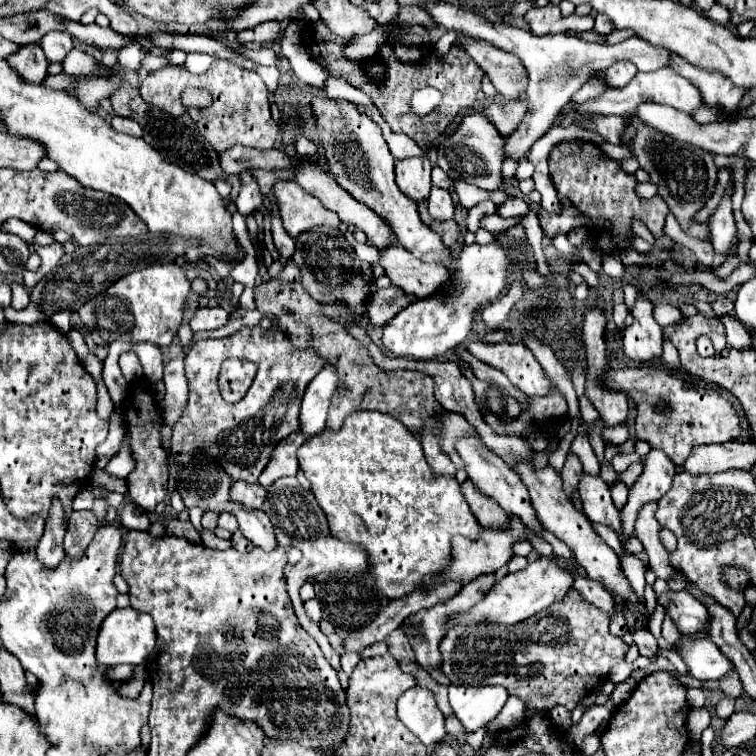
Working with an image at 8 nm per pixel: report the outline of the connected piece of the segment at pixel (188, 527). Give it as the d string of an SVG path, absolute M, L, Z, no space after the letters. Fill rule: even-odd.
M172 519L170 523L168 523L168 527L166 527L166 533L168 535L176 535L176 537L184 537L184 539L188 539L190 543L196 543L196 545L202 545L202 539L200 539L200 535L198 535L198 531L192 527L192 523L190 521L178 521L178 519Z

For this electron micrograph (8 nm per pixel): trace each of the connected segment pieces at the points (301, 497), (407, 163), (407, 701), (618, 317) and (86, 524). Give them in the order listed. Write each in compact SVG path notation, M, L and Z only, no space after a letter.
M284 477L284 479L278 479L276 483L272 483L262 509L272 519L272 525L278 529L278 533L276 533L278 545L288 545L288 547L298 545L298 549L302 551L300 563L296 563L292 567L284 567L288 595L294 603L294 609L302 607L298 591L310 579L310 575L330 573L330 571L366 571L368 569L366 553L360 549L360 545L354 547L354 543L344 543L330 535L326 515L320 509L316 497L312 495L312 491L306 491L298 483L296 477Z
M428 155L422 157L406 157L396 161L396 183L402 193L412 197L416 203L428 199L432 181L430 181L430 159Z
M414 687L398 699L398 719L426 745L440 745L446 737L444 715L436 707L434 695L428 689Z
M620 303L620 305L614 305L612 307L612 317L614 317L614 323L616 323L618 329L624 329L626 327L624 325L624 319L626 319L628 313L630 313L630 309L628 309L626 303Z
M74 511L72 519L68 523L66 537L64 537L66 557L72 561L82 559L96 529L98 529L98 521L94 519L92 511Z

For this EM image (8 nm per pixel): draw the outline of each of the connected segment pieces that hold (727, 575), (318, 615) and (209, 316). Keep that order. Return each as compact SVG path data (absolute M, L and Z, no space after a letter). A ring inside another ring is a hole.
M728 567L724 571L724 581L732 587L746 587L748 585L748 575L744 569L738 569L738 567Z
M313 598L306 602L304 602L304 608L308 617L317 625L319 625L322 620L322 607L320 607L320 601L318 599Z
M200 307L192 321L190 321L190 327L192 331L202 331L202 329L218 329L226 323L228 319L228 311L222 309L222 307Z

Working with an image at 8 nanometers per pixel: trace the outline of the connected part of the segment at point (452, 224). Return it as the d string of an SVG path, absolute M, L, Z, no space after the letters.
M418 203L418 213L420 213L420 219L430 227L434 229L436 233L442 235L442 241L446 245L454 245L456 239L458 239L458 223L452 219L452 221L436 221L428 215L428 205L426 203Z

